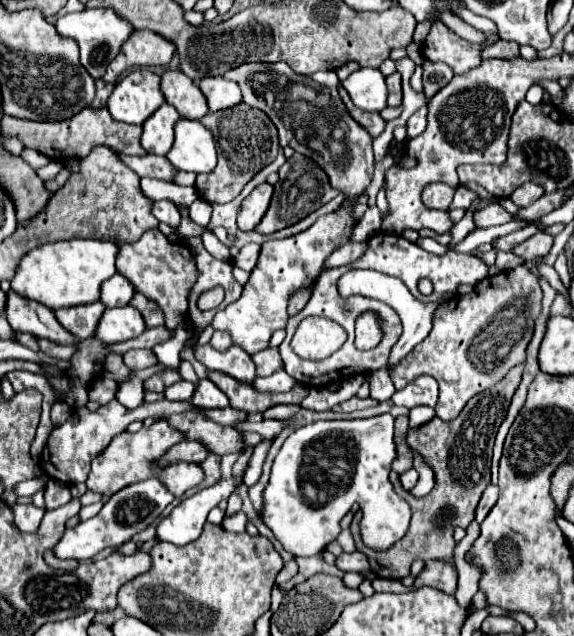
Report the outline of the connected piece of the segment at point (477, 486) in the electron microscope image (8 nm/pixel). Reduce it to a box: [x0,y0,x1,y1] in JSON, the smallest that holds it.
[350,363,524,579]

